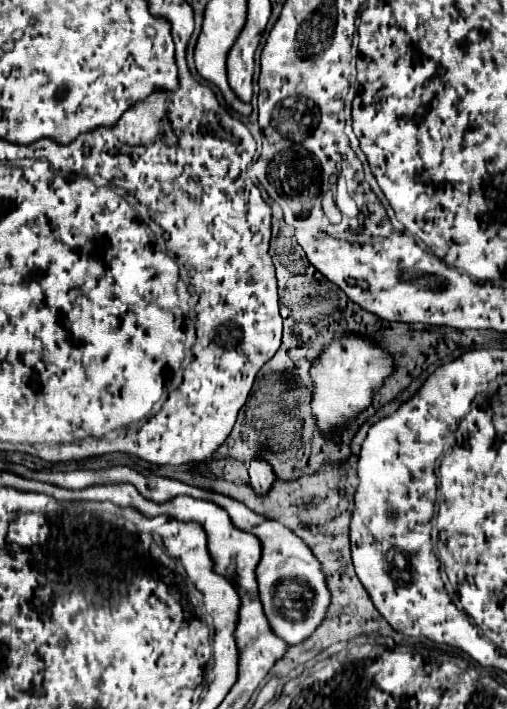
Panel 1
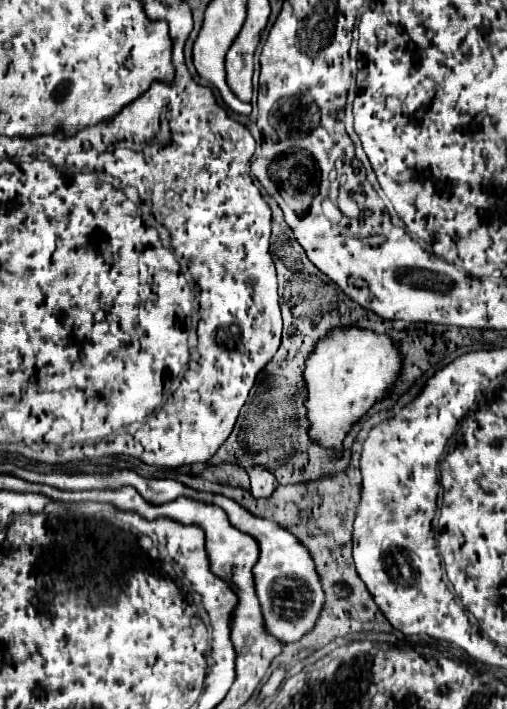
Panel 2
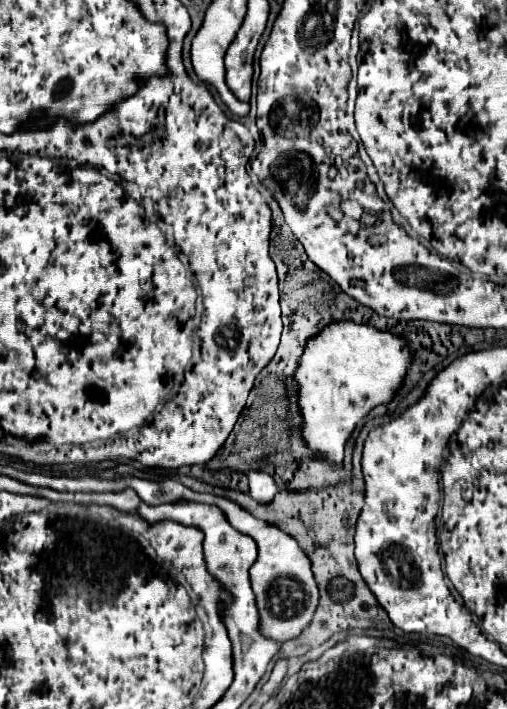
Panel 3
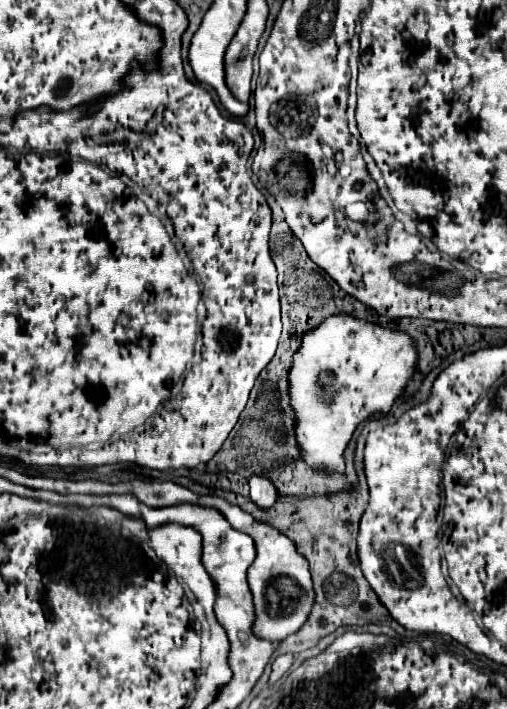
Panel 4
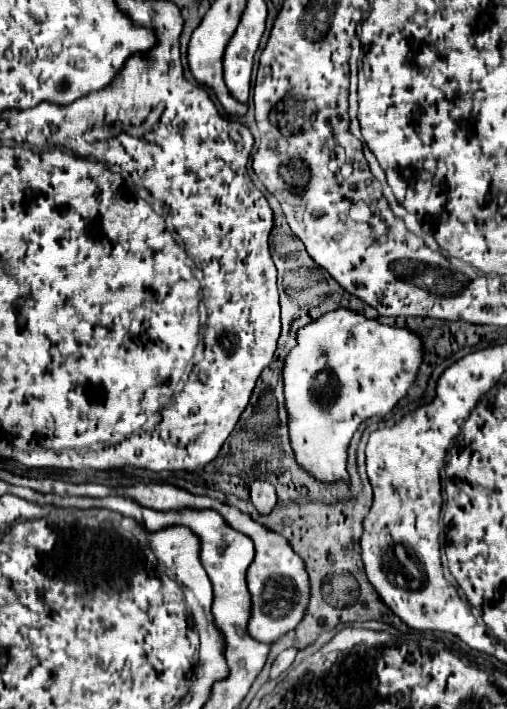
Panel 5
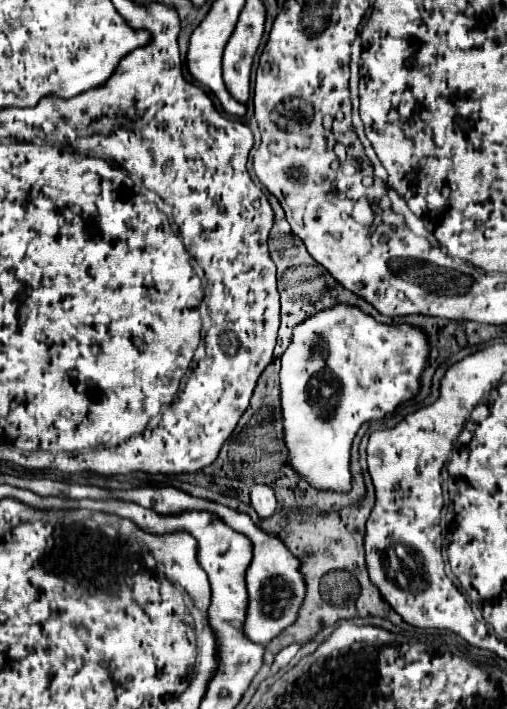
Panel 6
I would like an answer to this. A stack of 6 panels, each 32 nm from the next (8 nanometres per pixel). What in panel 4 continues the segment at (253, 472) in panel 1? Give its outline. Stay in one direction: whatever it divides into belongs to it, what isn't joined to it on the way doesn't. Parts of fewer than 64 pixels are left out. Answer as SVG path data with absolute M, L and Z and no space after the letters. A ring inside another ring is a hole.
M254 474L250 476L250 498L262 508L270 508L278 498L278 490L270 478Z

